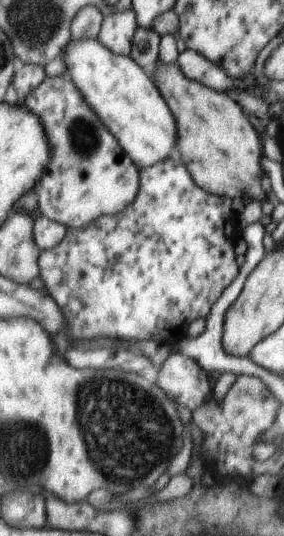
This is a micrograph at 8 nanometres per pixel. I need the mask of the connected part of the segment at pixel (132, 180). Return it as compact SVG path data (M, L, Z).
M67 75L46 76L43 82L33 88L25 98L23 105L39 116L50 138L52 159L47 172L43 175L42 182L35 187L38 196L39 210L45 217L69 228L87 228L97 222L103 215L116 216L125 211L131 204L139 190L138 166L131 157L117 144L117 140L110 129L98 116L98 113L87 104L86 97Z

